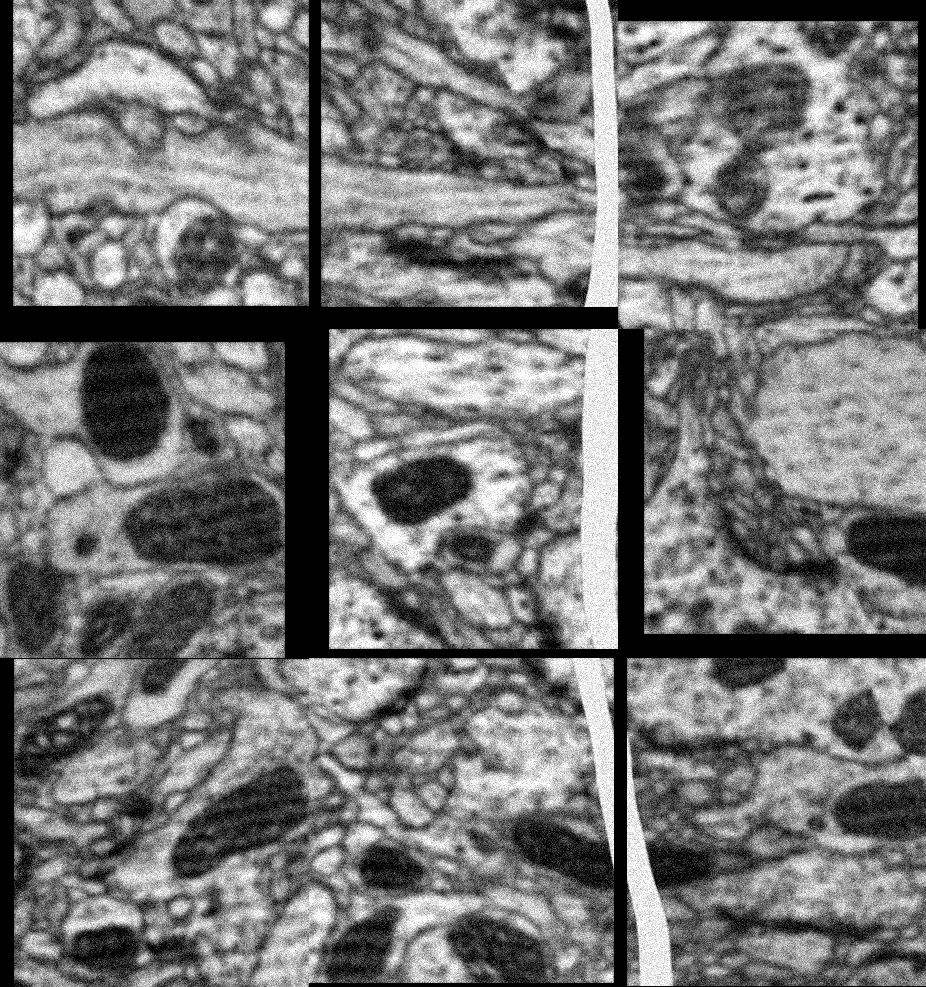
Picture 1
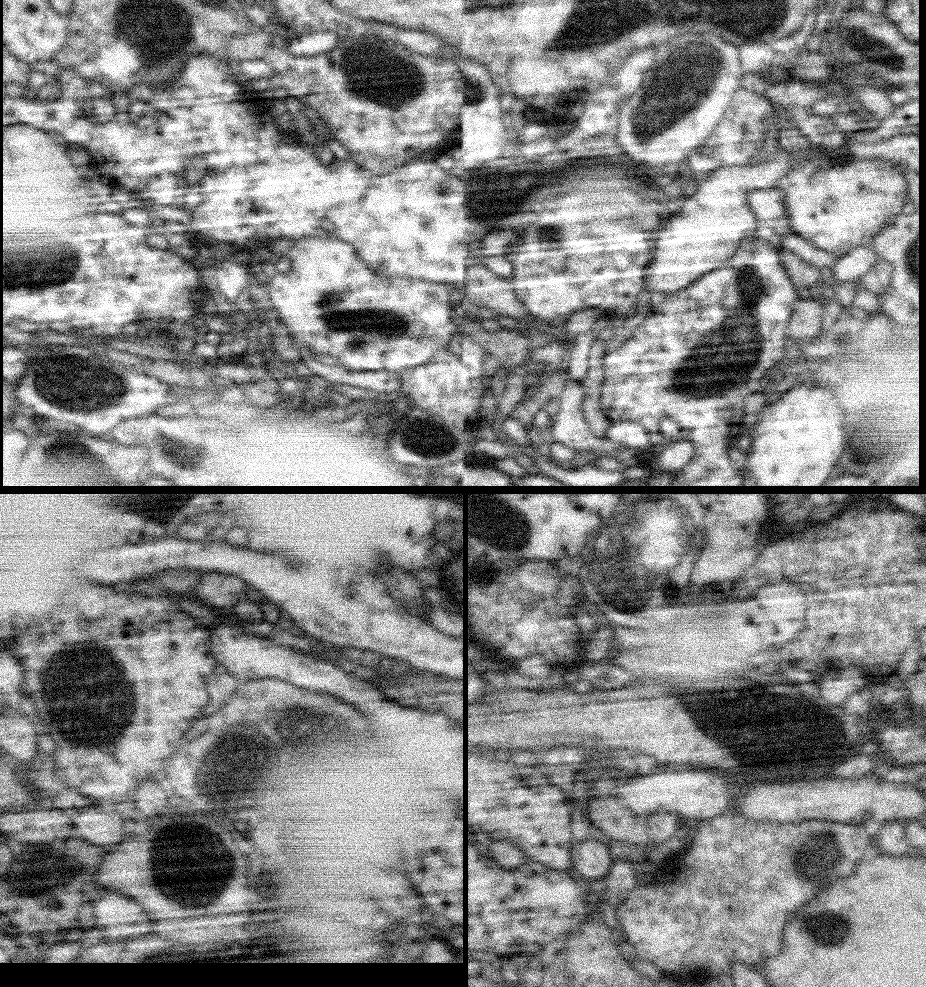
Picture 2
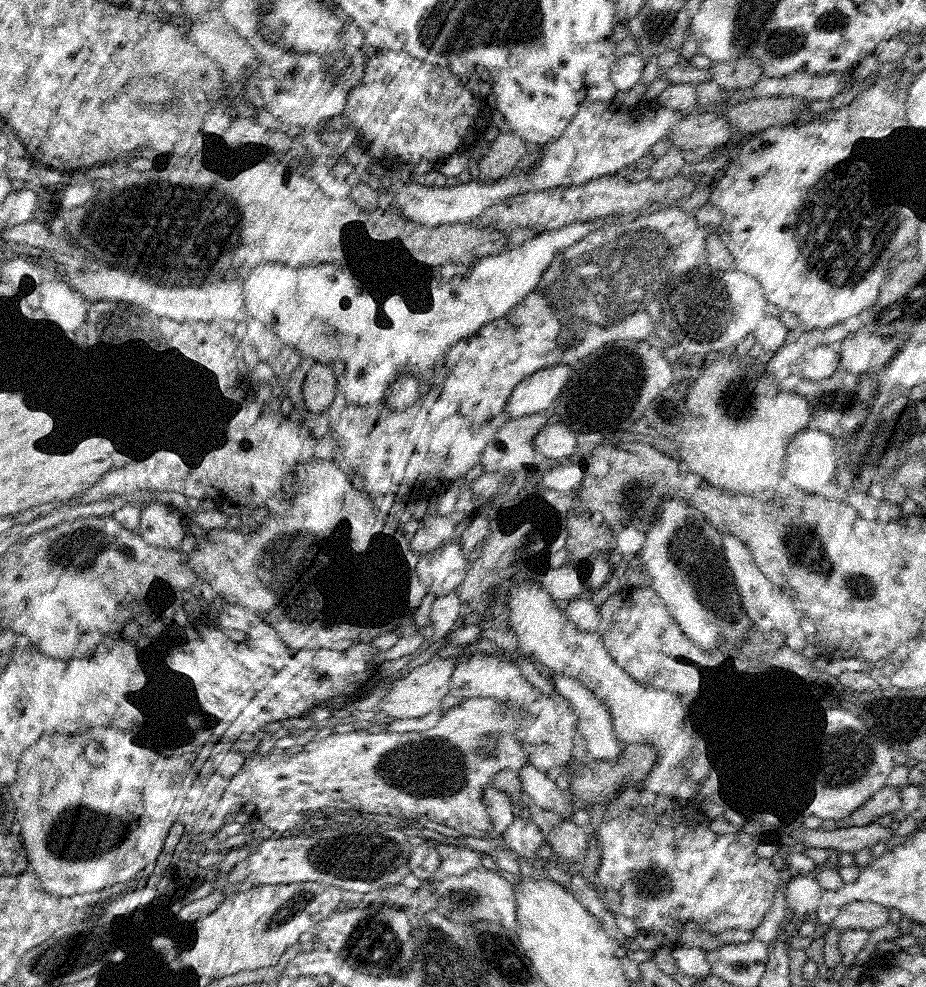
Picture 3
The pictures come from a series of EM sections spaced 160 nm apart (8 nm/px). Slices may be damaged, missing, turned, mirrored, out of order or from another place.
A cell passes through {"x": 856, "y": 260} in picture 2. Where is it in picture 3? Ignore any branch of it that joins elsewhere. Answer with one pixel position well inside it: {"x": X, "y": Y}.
{"x": 546, "y": 794}

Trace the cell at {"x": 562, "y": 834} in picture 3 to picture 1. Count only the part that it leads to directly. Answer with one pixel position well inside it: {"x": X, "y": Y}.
{"x": 315, "y": 784}

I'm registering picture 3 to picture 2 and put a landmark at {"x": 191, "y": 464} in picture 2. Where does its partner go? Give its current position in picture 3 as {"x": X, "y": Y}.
{"x": 259, "y": 935}

